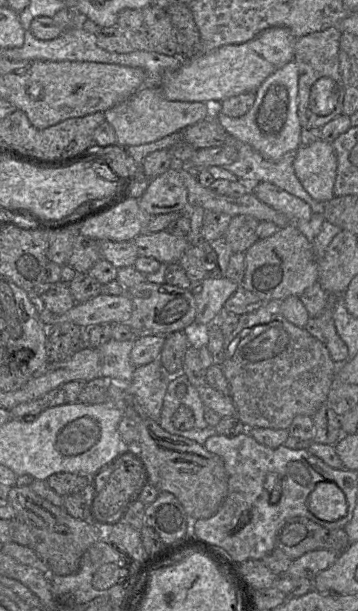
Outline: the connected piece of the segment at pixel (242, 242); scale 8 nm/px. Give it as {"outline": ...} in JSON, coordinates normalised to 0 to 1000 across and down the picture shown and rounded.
{"outline":[[[659,352],[645,357],[626,385],[651,416],[684,412],[723,393],[718,373],[723,362],[698,352]]]}

